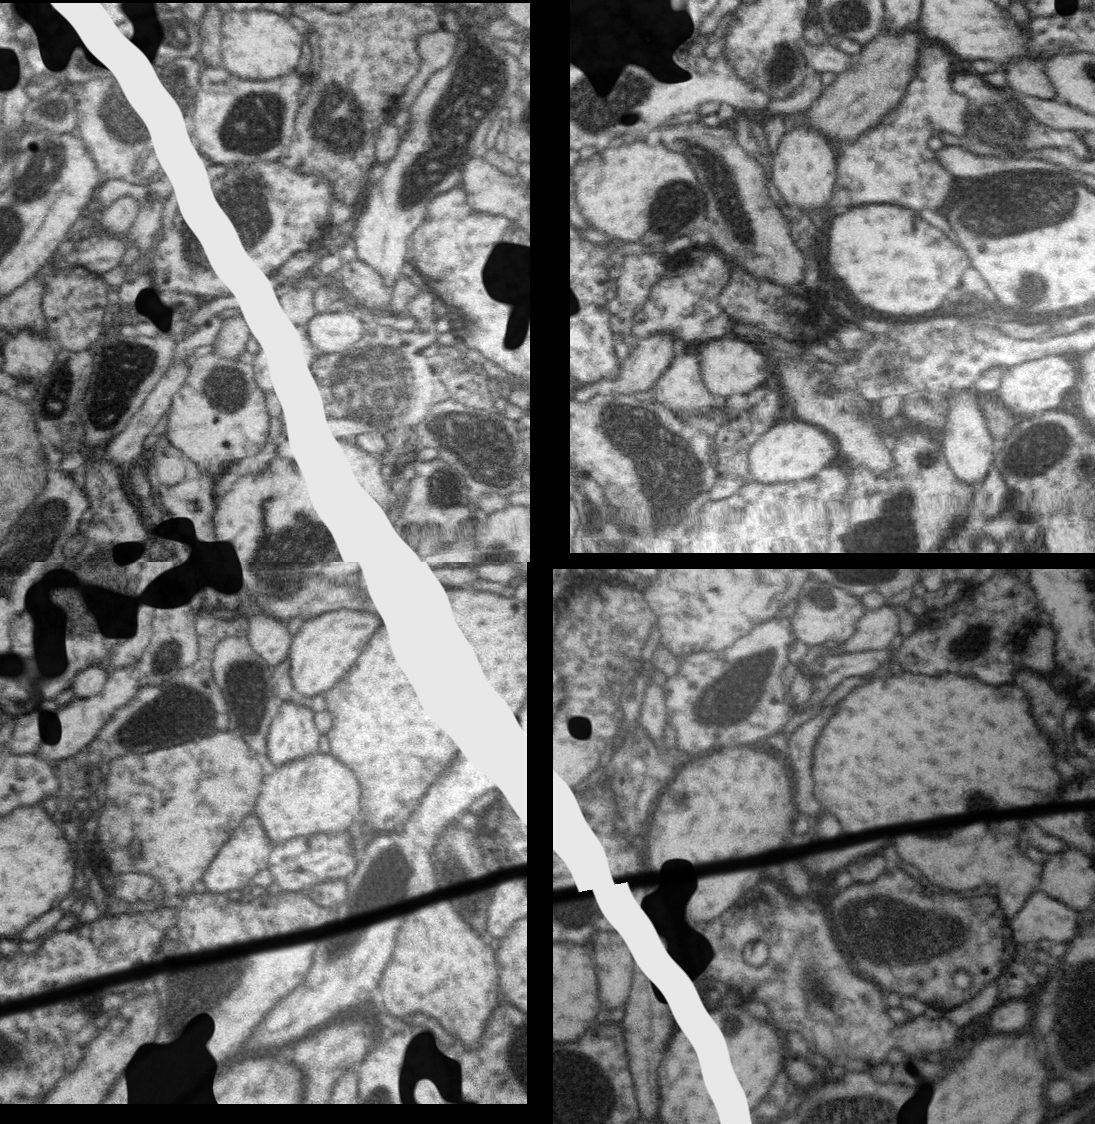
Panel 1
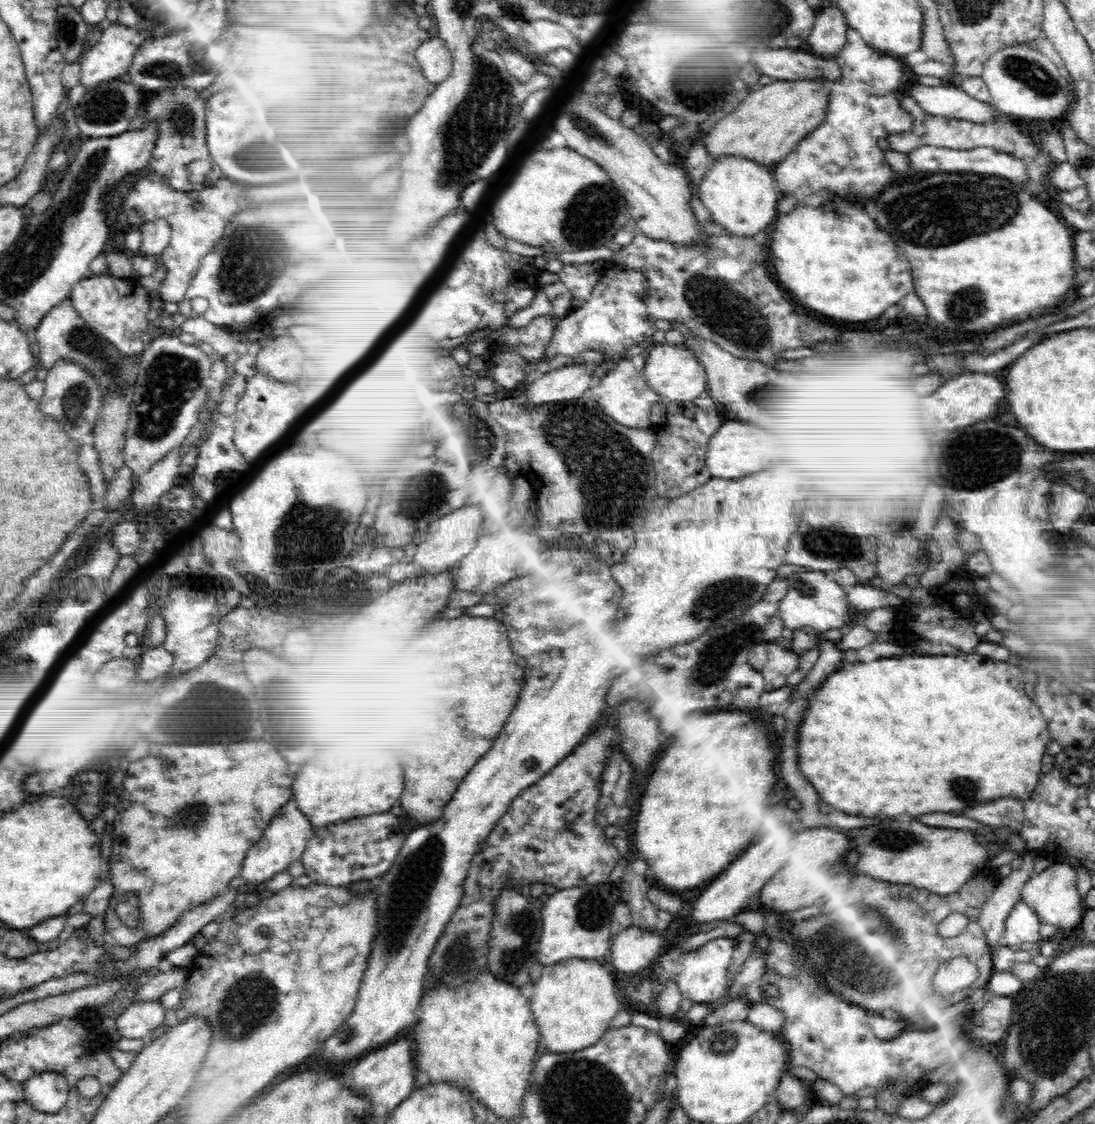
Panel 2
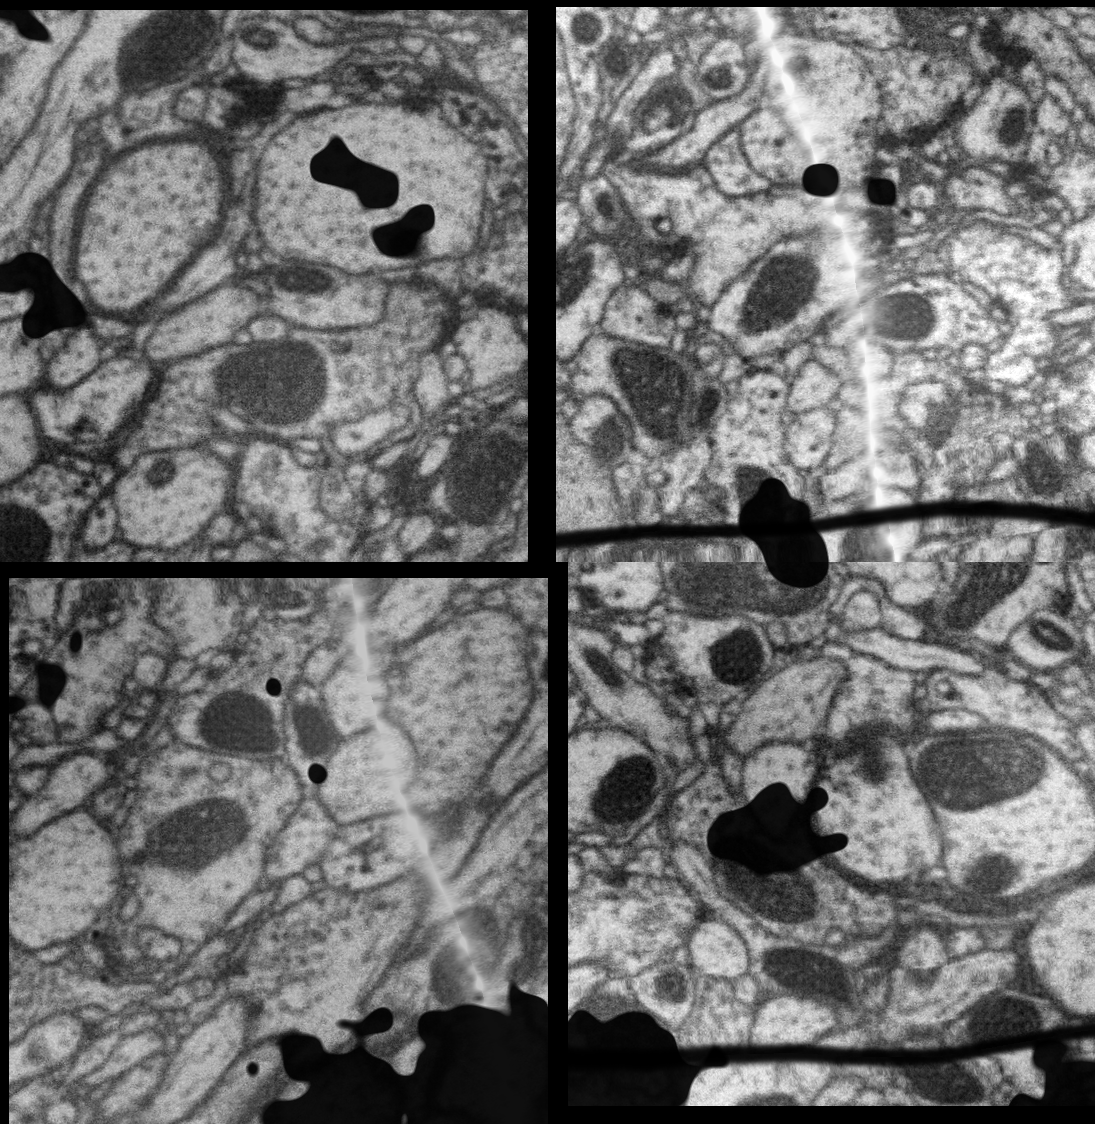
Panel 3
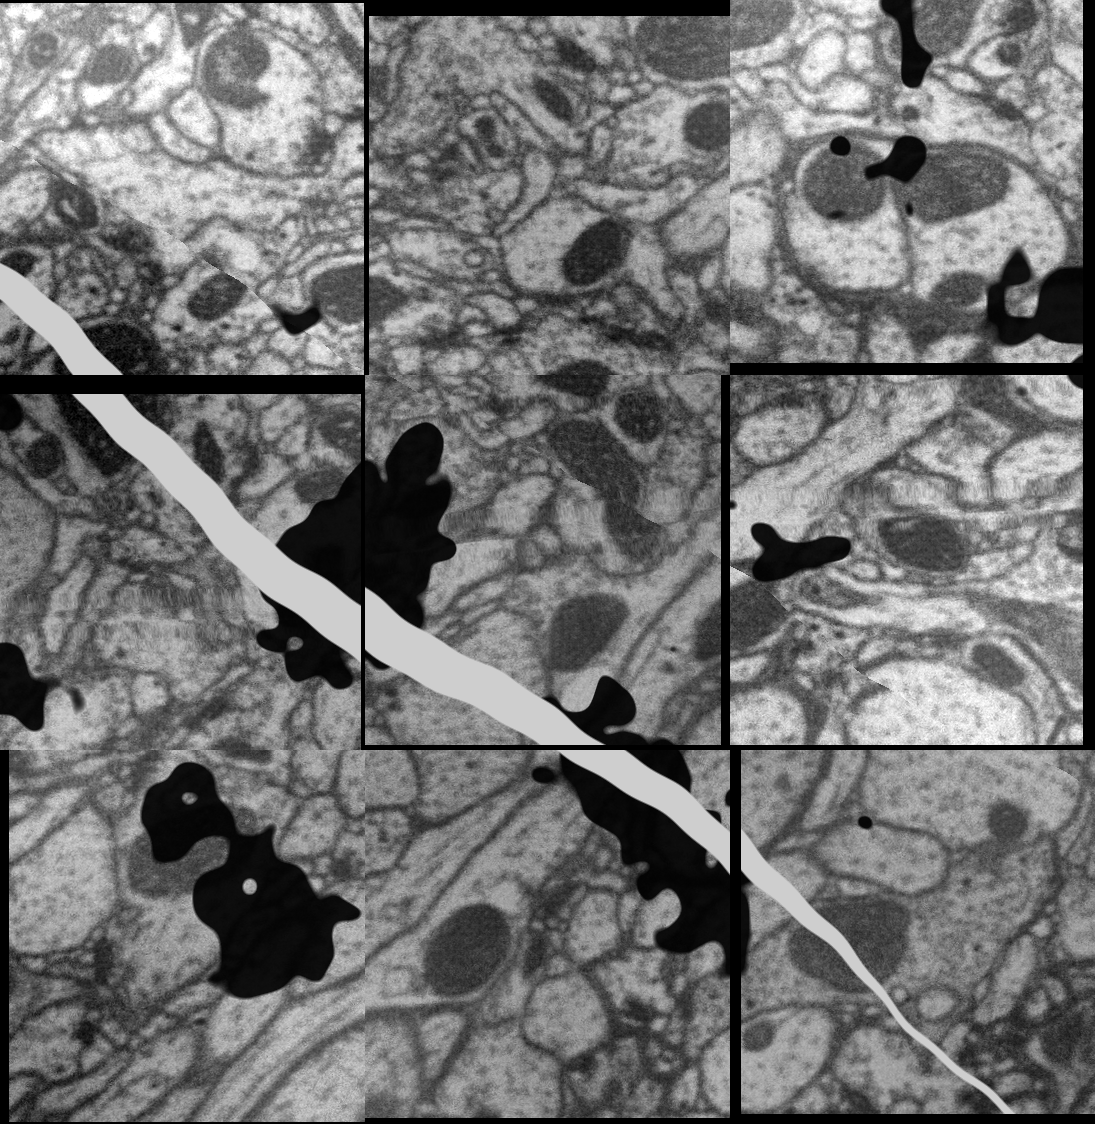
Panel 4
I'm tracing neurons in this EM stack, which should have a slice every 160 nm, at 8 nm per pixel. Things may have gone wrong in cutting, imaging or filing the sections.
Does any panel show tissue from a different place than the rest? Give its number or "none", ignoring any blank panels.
none

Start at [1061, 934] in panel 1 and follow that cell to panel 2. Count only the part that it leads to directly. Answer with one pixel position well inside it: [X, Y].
[1023, 924]

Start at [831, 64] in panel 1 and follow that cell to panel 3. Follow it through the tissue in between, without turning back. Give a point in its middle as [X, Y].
[910, 655]

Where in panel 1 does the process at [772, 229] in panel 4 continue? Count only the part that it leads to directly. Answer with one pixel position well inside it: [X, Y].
[804, 170]

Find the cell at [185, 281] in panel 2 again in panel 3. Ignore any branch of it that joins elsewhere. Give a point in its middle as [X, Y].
[726, 234]

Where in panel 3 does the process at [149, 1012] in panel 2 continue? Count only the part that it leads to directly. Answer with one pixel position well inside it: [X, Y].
[133, 1049]

